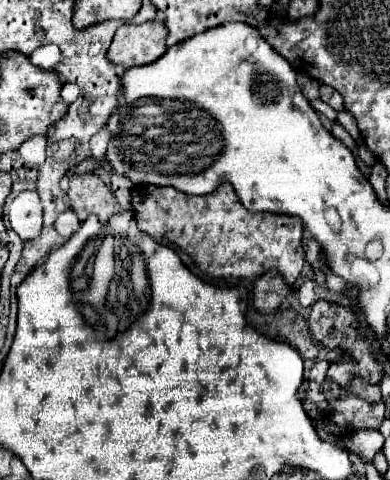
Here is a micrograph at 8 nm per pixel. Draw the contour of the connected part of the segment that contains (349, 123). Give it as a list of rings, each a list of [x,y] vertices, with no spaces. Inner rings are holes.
[[[344,110],[344,112],[340,112],[338,114],[338,118],[336,118],[346,130],[348,130],[348,134],[354,138],[354,140],[358,140],[360,138],[360,132],[358,132],[358,126],[356,126],[356,120],[354,120],[354,116],[348,112],[348,110]]]

